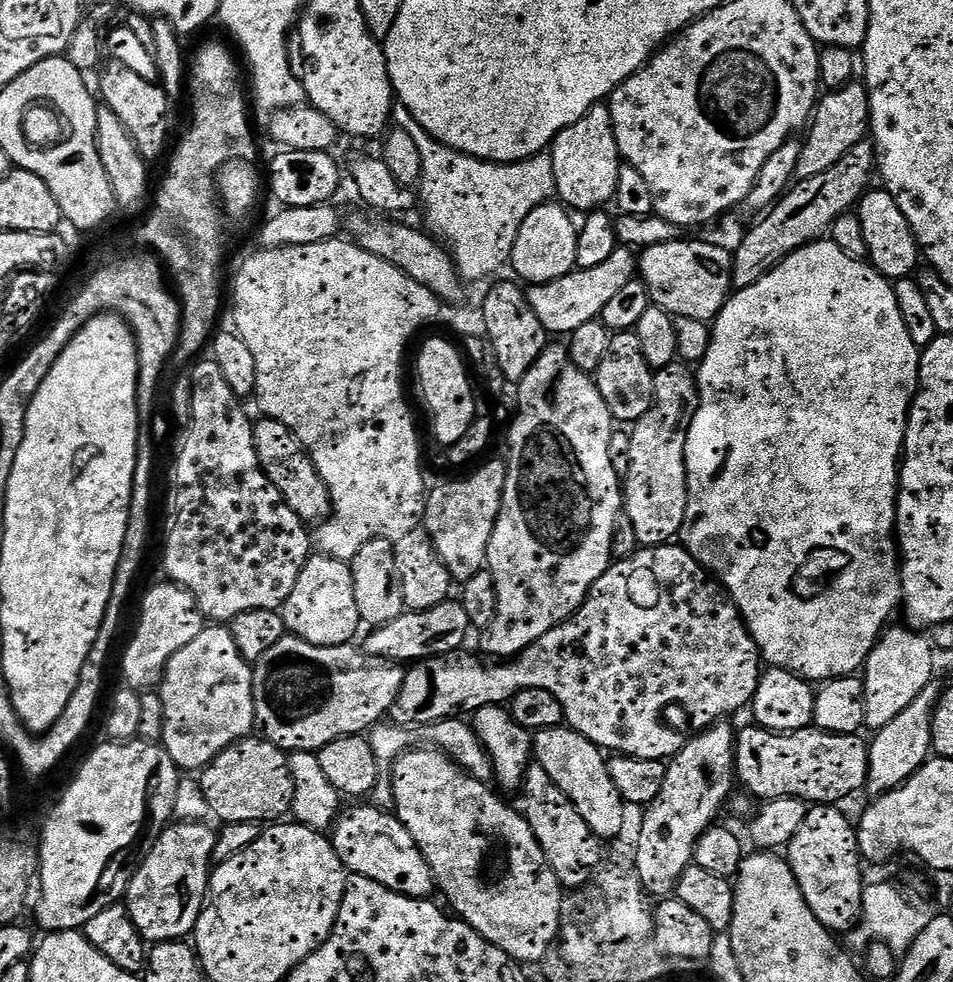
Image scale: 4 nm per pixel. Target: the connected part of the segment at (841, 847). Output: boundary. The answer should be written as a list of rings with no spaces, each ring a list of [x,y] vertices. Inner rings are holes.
[[[830,804],[809,807],[798,834],[786,846],[786,859],[802,890],[802,898],[806,898],[806,906],[833,934],[847,934],[856,927],[864,910],[866,887],[857,829],[840,810]]]

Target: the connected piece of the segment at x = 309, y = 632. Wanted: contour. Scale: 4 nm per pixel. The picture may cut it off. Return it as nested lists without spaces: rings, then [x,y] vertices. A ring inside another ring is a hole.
[[[309,555],[306,566],[302,566],[302,574],[298,574],[298,582],[294,582],[294,590],[290,598],[286,598],[282,615],[285,629],[291,635],[298,636],[314,646],[351,645],[356,631],[362,628],[358,601],[354,598],[354,578],[351,567],[343,560],[335,560],[333,556]]]

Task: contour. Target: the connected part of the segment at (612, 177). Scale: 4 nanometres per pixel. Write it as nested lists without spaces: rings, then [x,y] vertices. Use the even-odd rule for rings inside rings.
[[[607,103],[596,104],[574,126],[566,126],[566,130],[558,133],[550,145],[550,155],[554,162],[556,196],[569,209],[588,214],[613,203],[622,161],[612,125],[612,110]]]

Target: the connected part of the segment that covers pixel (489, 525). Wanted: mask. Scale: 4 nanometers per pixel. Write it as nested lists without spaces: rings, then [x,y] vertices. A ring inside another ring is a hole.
[[[500,459],[483,464],[479,465],[481,468],[473,476],[456,480],[453,484],[440,484],[426,496],[423,531],[432,537],[438,558],[456,582],[469,580],[474,578],[474,574],[485,571],[490,538],[494,534],[494,526],[504,501],[507,463]]]

